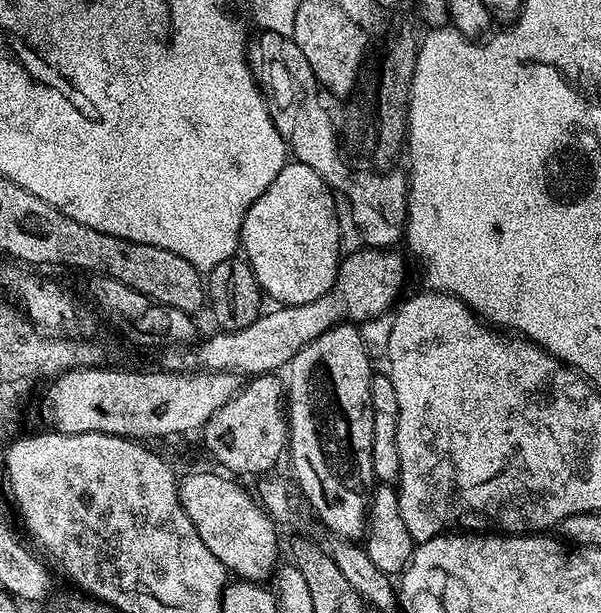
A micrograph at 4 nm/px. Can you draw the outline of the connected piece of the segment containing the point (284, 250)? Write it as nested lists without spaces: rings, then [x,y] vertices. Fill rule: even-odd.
[[[289,162],[284,169],[270,182],[258,199],[246,210],[244,221],[240,227],[239,243],[244,243],[243,255],[248,265],[254,270],[260,291],[277,305],[305,304],[322,298],[332,289],[336,280],[336,272],[342,259],[340,242],[341,217],[336,217],[337,197],[328,188],[326,182],[308,165]]]

